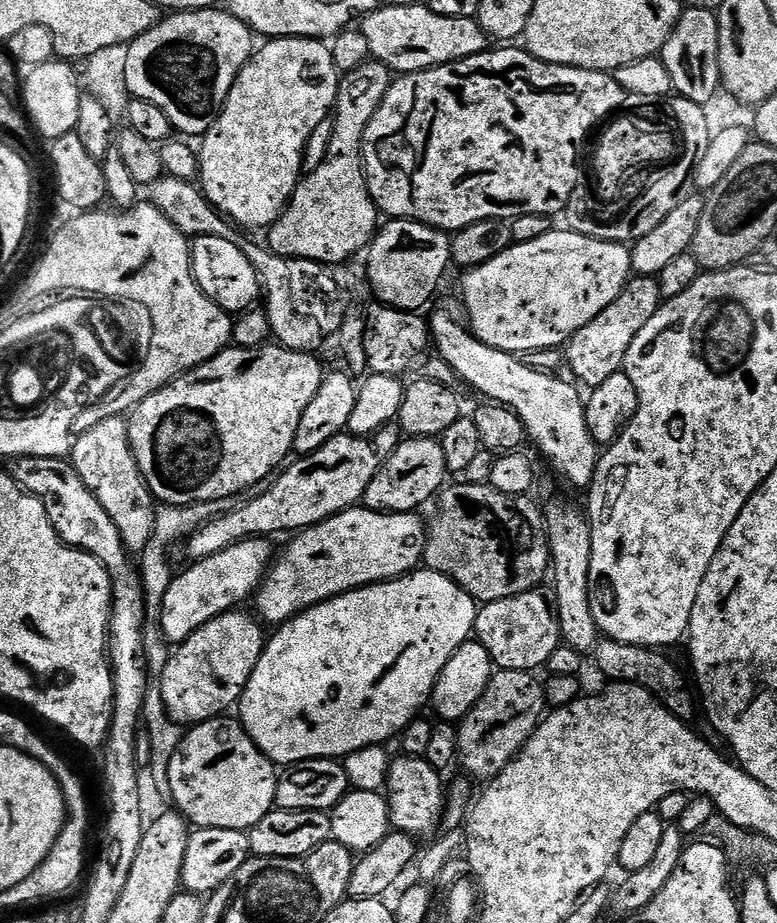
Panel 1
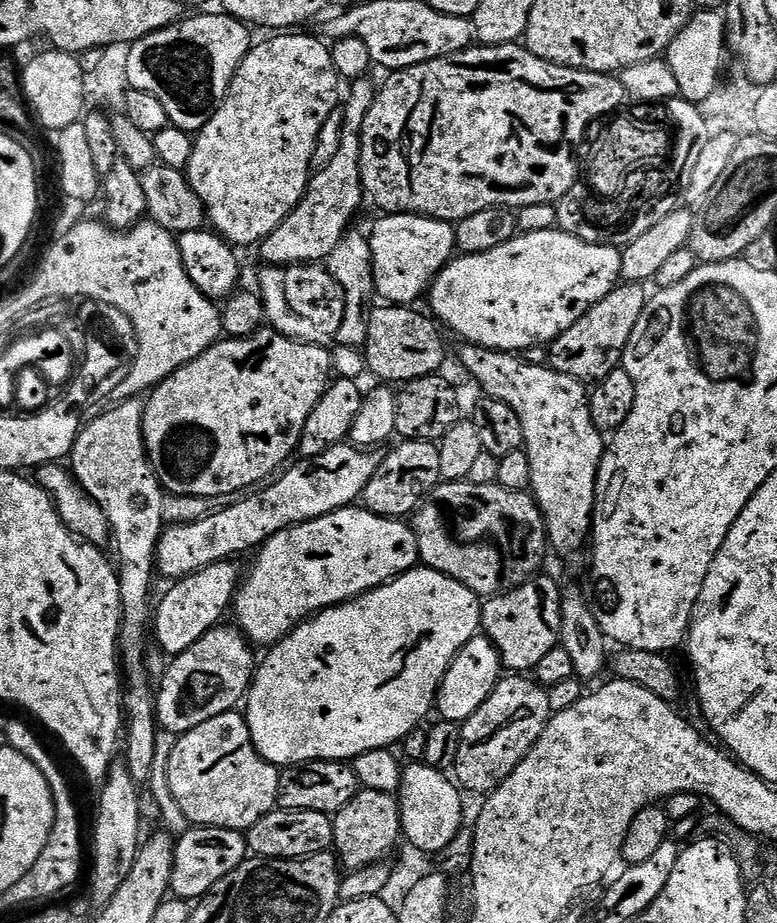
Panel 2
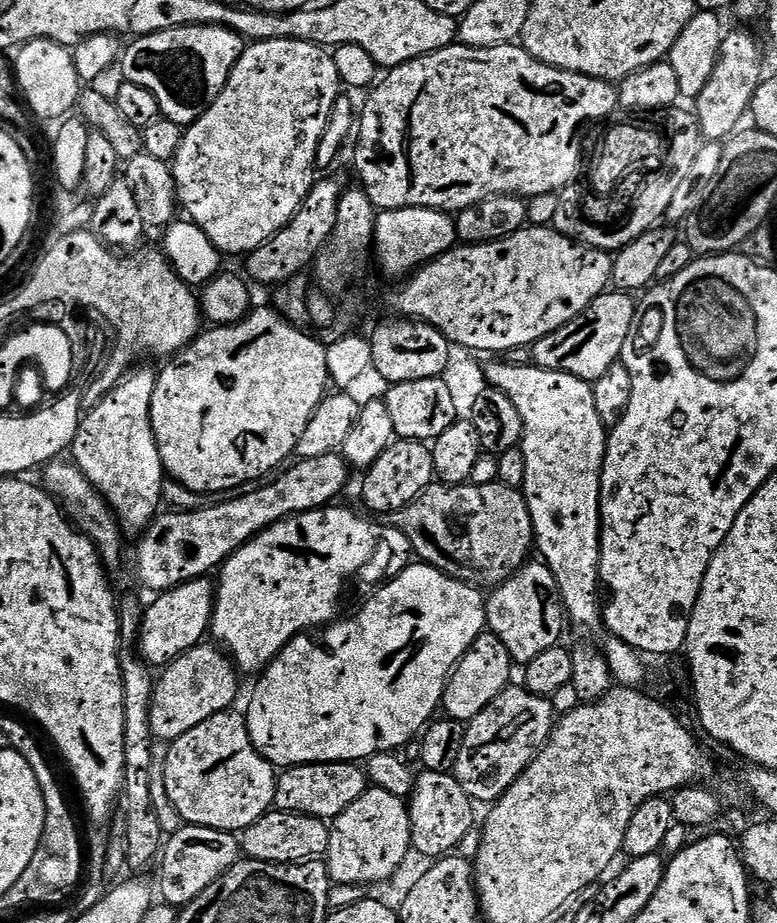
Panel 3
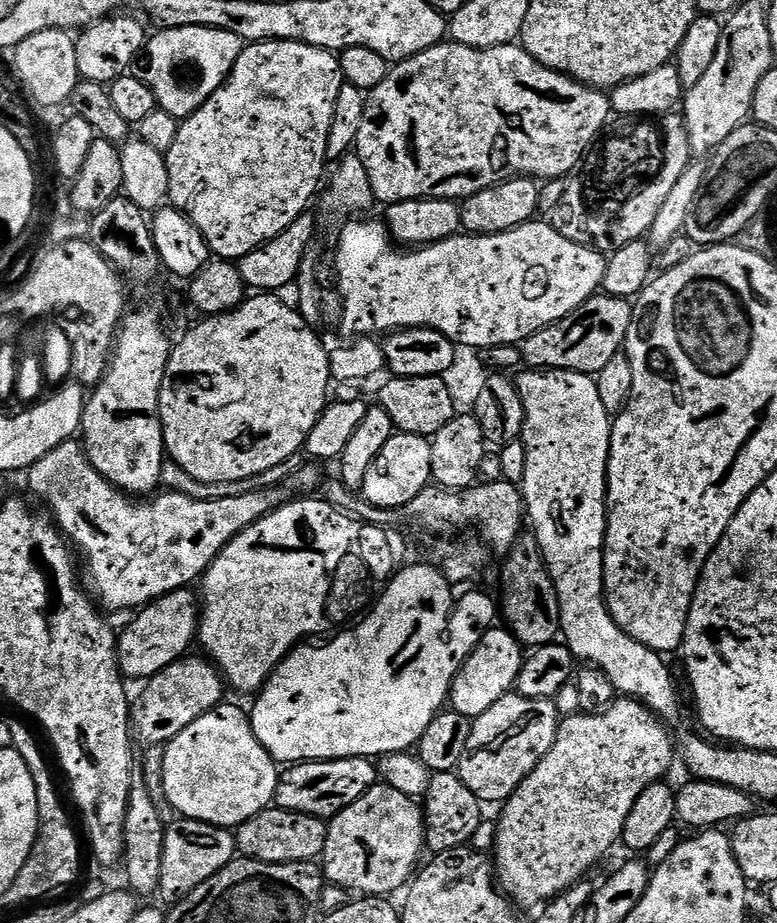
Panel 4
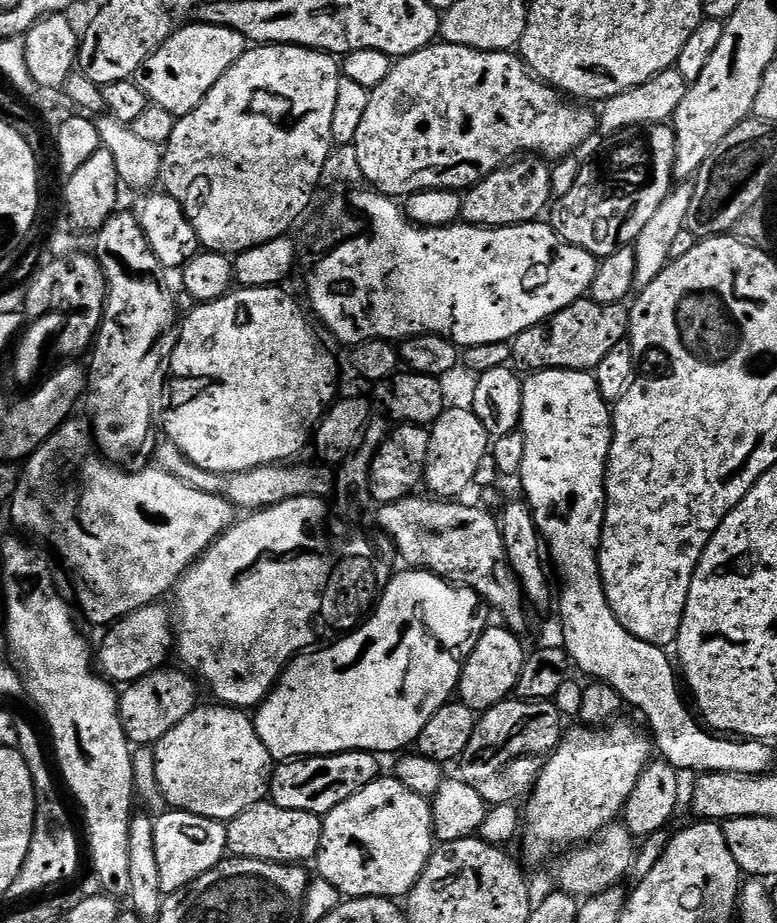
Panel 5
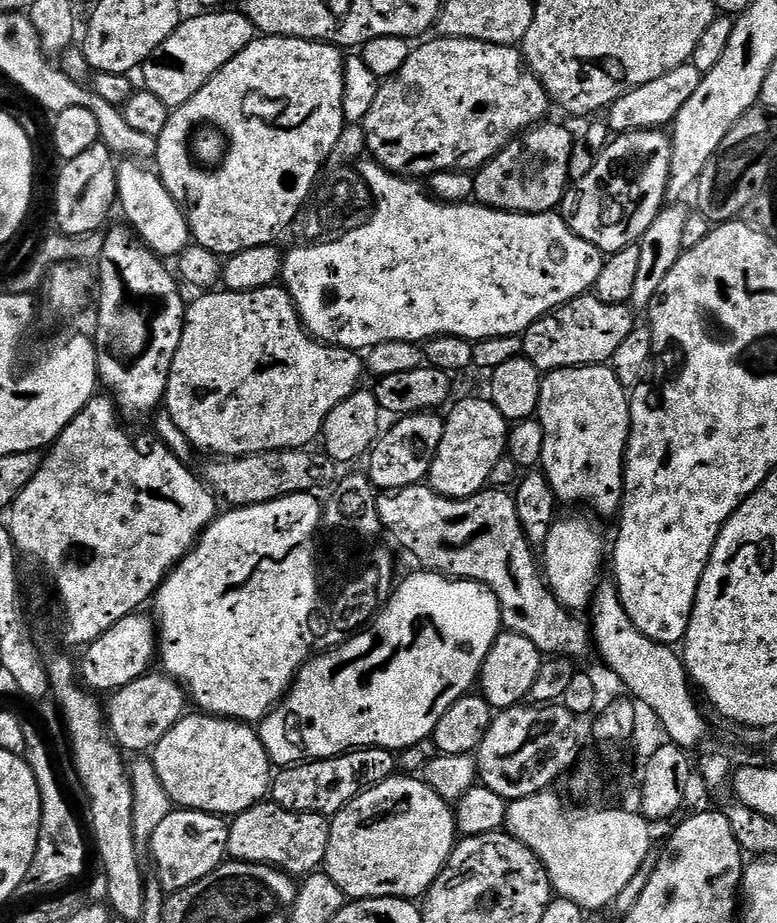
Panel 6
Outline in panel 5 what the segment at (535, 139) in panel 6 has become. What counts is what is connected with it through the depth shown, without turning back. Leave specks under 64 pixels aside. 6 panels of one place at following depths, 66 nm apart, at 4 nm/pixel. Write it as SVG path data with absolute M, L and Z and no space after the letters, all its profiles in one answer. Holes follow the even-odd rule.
M517 158L490 174L482 182L463 193L460 220L478 228L505 228L511 224L531 224L539 221L544 207L553 199L552 168L540 158Z

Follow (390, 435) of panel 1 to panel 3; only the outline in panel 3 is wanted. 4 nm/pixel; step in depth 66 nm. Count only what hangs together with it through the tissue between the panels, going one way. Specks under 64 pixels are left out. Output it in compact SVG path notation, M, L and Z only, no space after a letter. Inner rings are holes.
M331 452L322 458L297 459L295 463L289 472L281 471L273 484L261 483L251 490L221 499L224 500L221 504L219 501L208 508L168 510L168 513L157 515L139 537L140 545L136 548L136 572L141 582L159 594L187 580L207 577L211 568L219 569L247 540L297 512L331 505L335 501L332 499L348 484L350 465L343 455Z

